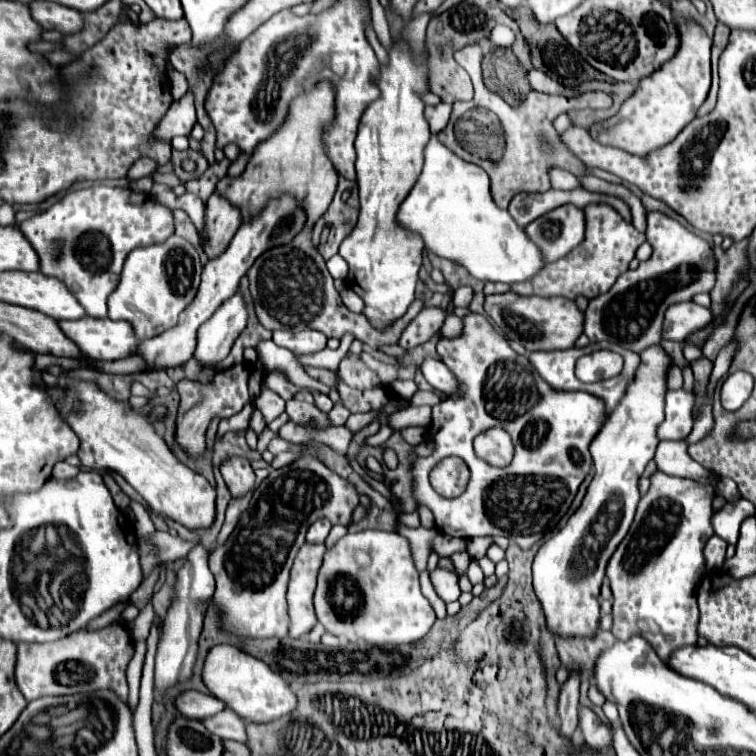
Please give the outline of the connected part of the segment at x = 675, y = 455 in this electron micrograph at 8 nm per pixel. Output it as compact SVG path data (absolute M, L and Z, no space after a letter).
M661 441L655 453L655 463L659 471L673 477L687 477L699 483L711 481L711 475L689 457L685 441Z

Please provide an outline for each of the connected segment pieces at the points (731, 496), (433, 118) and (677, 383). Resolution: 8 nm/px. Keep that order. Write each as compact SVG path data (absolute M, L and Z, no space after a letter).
M717 479L717 481L715 481L715 487L717 487L717 491L719 491L725 499L729 499L729 501L739 499L739 491L737 491L737 485L735 485L733 479Z
M439 103L439 105L435 105L435 107L427 107L425 113L427 113L427 121L429 121L429 127L431 127L431 133L439 133L439 131L443 131L445 125L449 123L451 105Z
M673 363L667 371L666 384L668 389L677 390L683 386L683 375L681 369Z

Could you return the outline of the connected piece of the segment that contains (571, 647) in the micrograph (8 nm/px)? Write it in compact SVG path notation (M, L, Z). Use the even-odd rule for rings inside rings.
M597 631L595 637L561 637L555 635L555 647L559 651L561 663L569 669L571 665L581 665L591 673L595 657L607 647L613 645L615 637L611 631Z

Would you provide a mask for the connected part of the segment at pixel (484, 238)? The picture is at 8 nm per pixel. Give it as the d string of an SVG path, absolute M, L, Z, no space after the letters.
M431 135L425 147L423 171L401 203L397 221L403 229L419 233L429 253L465 267L479 281L521 283L533 279L545 267L541 249L515 223L509 211L493 201L489 175L457 157L437 135Z

